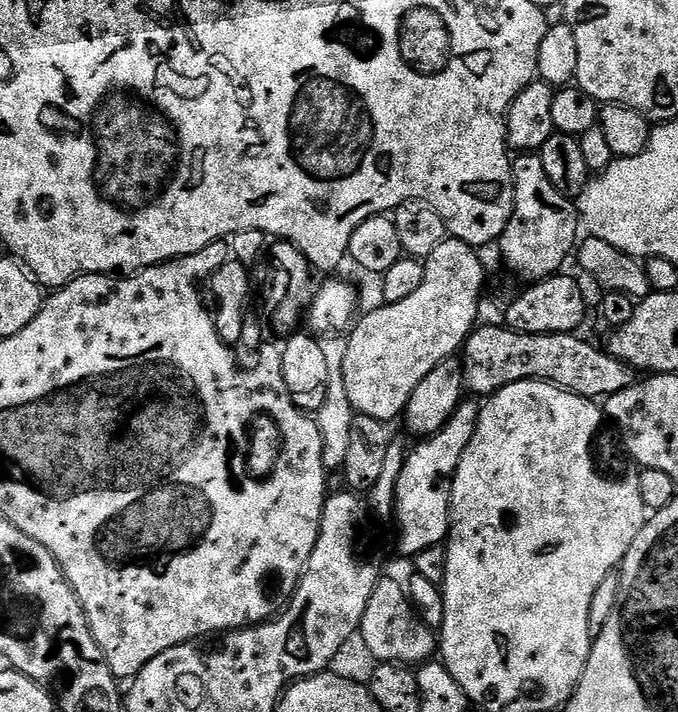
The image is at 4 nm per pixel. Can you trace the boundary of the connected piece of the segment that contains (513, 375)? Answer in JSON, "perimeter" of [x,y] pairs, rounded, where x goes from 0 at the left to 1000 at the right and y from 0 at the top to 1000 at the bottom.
{"perimeter":[[[709,454],[706,458],[698,461],[690,476],[684,479],[681,490],[681,510],[684,513],[684,544],[698,558],[702,559],[718,559],[730,553],[735,548],[740,548],[746,542],[752,542],[758,537],[770,537],[771,534],[802,534],[808,539],[820,539],[826,545],[835,546],[836,551],[845,551],[854,556],[863,556],[866,562],[883,563],[886,559],[895,559],[912,553],[912,548],[923,548],[931,539],[935,538],[935,522],[934,518],[928,517],[923,508],[917,508],[912,503],[906,503],[898,497],[889,487],[878,489],[867,478],[860,478],[860,471],[845,469],[836,466],[835,469],[770,469],[761,466],[757,461],[748,458],[739,458],[736,454],[732,455],[714,455]]]}

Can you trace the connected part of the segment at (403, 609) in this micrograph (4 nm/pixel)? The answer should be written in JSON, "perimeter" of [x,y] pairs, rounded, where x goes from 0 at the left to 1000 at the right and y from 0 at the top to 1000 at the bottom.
{"perimeter":[[[562,812],[558,817],[558,823],[552,829],[552,840],[546,840],[546,851],[540,851],[540,862],[534,865],[534,879],[528,892],[537,897],[540,907],[546,907],[546,919],[552,919],[552,924],[558,930],[619,935],[636,928],[646,916],[645,889],[621,871],[603,841],[597,822],[594,819],[590,822],[587,816],[572,815],[572,812]]]}

